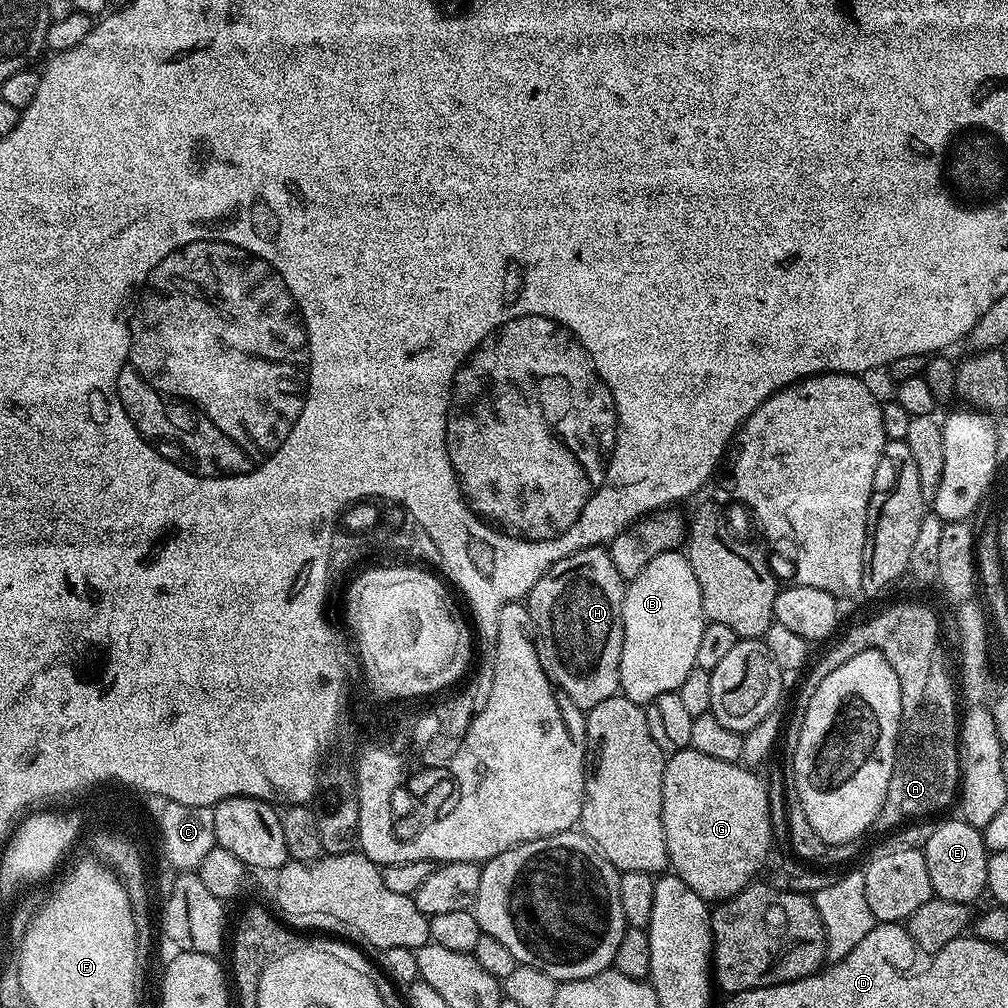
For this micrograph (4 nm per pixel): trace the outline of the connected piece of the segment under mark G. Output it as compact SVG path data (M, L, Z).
M692 747L671 753L665 759L662 778L662 826L666 834L668 862L674 875L682 878L682 882L686 882L686 886L690 886L690 890L694 890L694 894L701 896L705 902L719 902L729 900L731 896L737 896L743 888L757 879L756 871L763 866L764 859L772 848L772 808L768 805L768 788L752 772L755 771L743 763L722 762L722 758L710 758L710 754L702 754Z

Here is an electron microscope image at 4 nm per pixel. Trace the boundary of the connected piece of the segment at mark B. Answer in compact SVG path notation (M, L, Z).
M683 551L658 554L651 562L646 562L642 574L627 581L622 602L622 662L620 663L620 692L636 704L646 706L658 694L679 692L686 674L696 667L698 646L702 642L702 630L706 617L702 610L702 590L698 590L698 578L690 570L690 562Z

